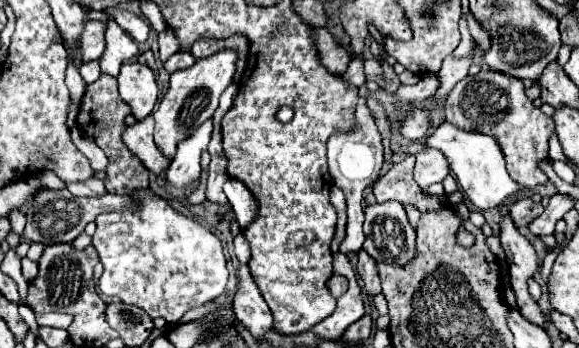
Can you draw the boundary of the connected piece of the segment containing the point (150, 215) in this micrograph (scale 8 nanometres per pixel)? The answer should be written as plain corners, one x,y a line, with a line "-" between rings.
133,198
139,202
137,212
109,212
99,214
95,220
97,230
93,234
93,246
101,258
101,264
105,266
99,280
99,290
107,296
117,296
125,304
143,308
151,318
165,318
167,322
175,322
187,310
203,306
221,296
229,276
221,240
193,218
175,212
163,198

